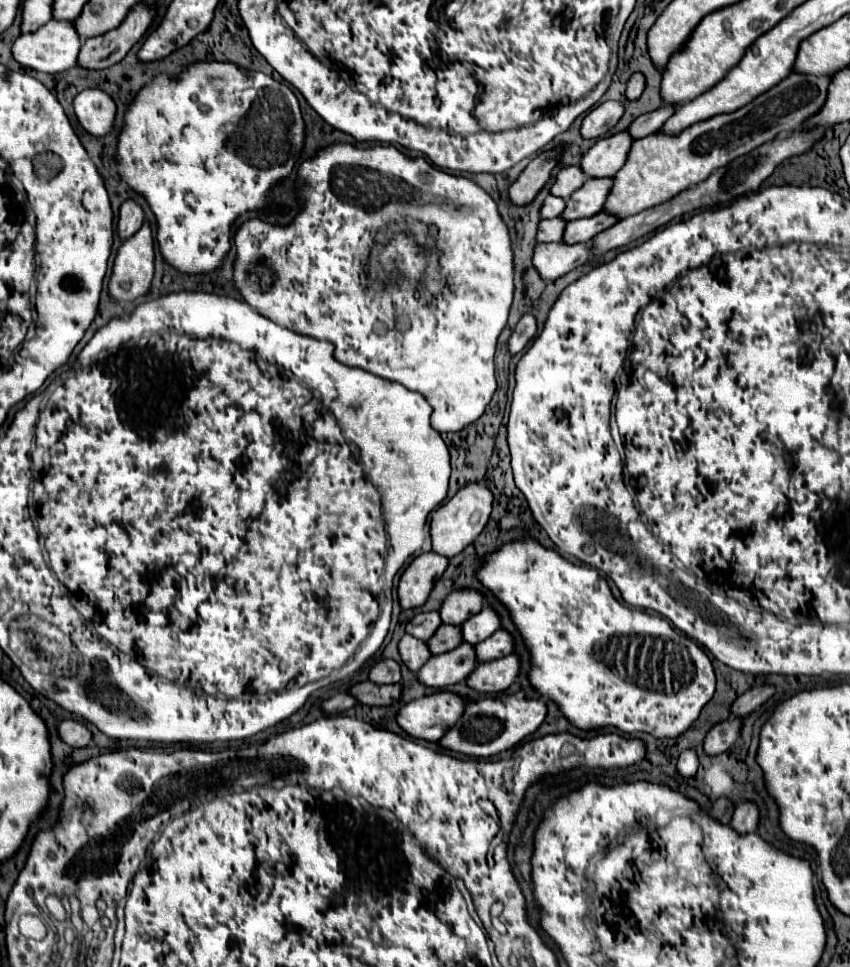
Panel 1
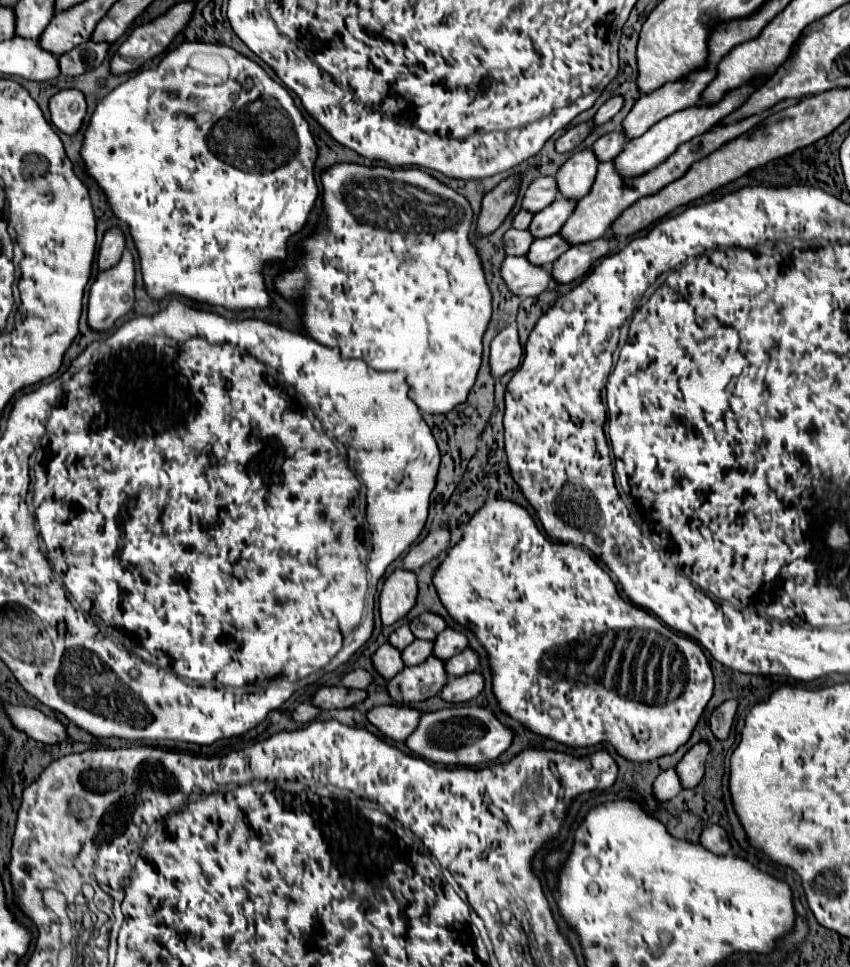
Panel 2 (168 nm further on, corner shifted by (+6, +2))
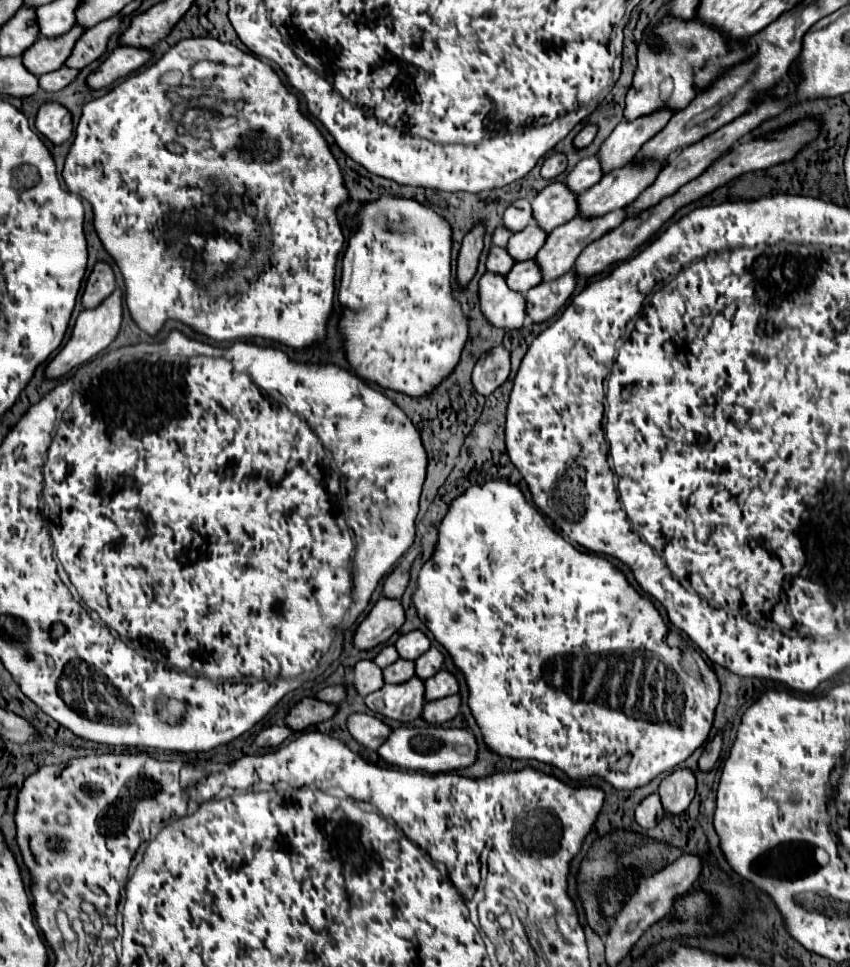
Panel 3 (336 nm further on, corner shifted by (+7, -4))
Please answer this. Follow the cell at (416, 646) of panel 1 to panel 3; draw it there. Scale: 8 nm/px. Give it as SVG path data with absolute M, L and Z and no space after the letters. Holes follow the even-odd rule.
M361 660L355 666L355 688L361 696L367 696L375 690L379 690L385 684L383 670L375 666L373 660Z

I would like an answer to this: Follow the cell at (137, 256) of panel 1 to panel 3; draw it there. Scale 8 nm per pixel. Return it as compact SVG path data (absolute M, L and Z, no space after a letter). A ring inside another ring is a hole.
M117 288L111 296L107 296L99 306L95 308L83 308L75 320L75 328L73 328L73 334L71 334L71 340L65 344L65 348L49 362L47 366L47 376L49 378L59 378L63 376L65 372L69 372L71 368L91 360L95 354L99 354L101 350L105 350L113 340L115 336L119 334L119 328L121 328L121 322L123 322L123 292Z

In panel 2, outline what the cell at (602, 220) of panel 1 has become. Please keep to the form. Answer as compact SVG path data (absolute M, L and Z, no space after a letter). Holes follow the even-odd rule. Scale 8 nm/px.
M548 236L542 240L534 240L530 250L528 250L528 260L532 260L532 264L538 266L546 266L552 264L554 260L558 260L570 246L560 238L560 236Z

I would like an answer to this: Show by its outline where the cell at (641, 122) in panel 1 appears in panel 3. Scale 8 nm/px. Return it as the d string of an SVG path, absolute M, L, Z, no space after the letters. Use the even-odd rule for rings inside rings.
M591 156L591 158L583 158L575 168L573 172L567 176L567 186L571 186L577 194L595 186L603 176L603 168L601 168L601 162L597 156Z

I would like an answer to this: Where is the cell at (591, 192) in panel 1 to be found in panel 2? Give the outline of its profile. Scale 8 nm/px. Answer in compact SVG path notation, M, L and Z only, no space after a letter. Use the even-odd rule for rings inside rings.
M556 198L548 208L536 212L532 218L532 224L528 226L528 230L532 232L532 238L548 238L556 234L566 222L566 218L574 212L574 208L576 208L574 200Z

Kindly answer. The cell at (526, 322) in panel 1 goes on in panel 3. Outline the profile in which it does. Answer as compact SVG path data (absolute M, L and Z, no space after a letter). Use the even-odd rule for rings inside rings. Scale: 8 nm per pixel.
M501 344L489 352L485 352L475 368L473 368L473 386L479 390L479 394L489 396L495 388L499 388L511 372L511 354Z

